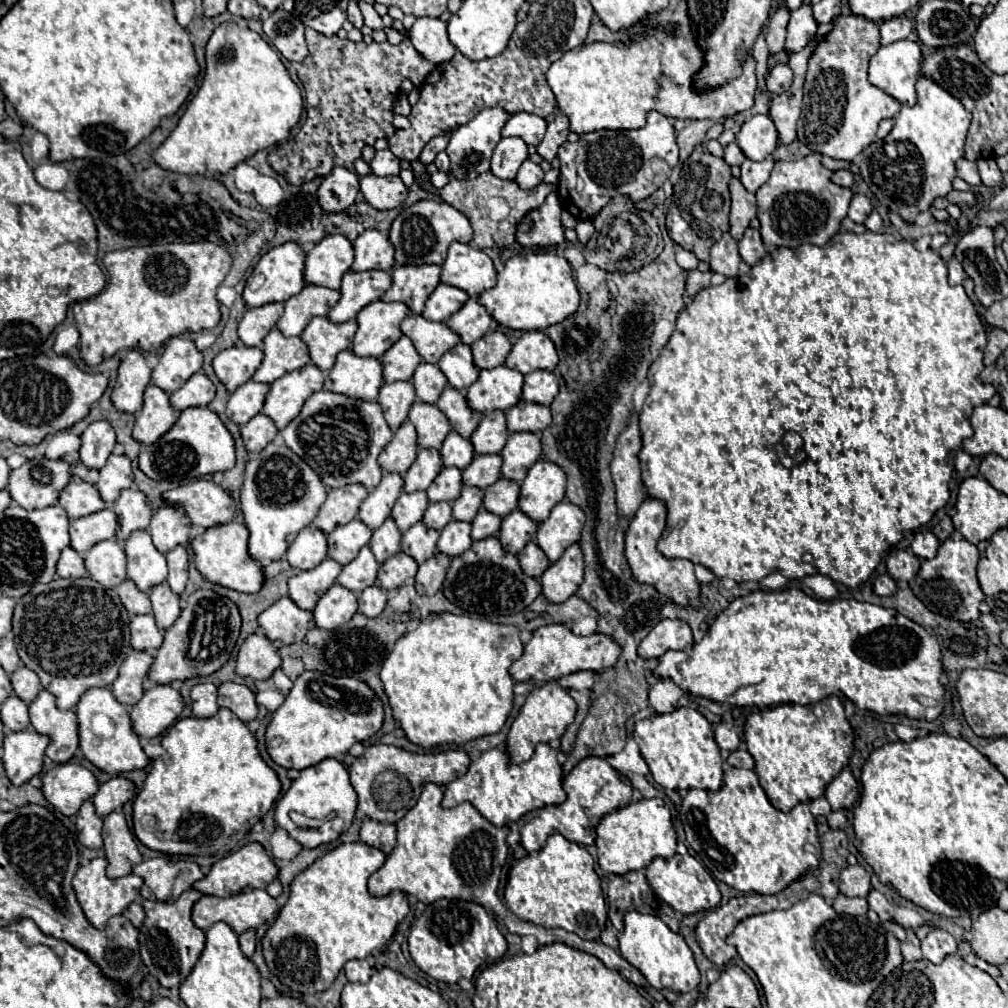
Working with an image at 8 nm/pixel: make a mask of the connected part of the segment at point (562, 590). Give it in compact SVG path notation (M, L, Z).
M577 543L569 545L559 561L551 563L551 567L541 575L541 595L549 603L567 601L583 581L583 553Z

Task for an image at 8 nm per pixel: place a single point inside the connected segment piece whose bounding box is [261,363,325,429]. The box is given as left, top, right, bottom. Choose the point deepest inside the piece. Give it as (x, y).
(286, 397)

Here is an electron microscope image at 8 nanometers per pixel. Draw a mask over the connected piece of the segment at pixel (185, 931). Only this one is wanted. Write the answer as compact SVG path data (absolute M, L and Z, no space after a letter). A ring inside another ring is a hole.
M189 889L177 901L171 903L143 901L143 909L147 915L143 927L139 929L139 951L149 975L155 977L163 987L181 985L181 981L187 979L199 955L203 953L205 933L191 919L191 909L195 901L199 901L201 897L203 897L201 891Z

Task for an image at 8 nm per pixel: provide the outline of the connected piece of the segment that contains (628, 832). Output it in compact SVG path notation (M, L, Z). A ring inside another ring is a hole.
M641 799L621 809L607 813L597 825L597 861L605 873L625 875L635 869L645 869L655 857L675 855L677 841L671 823L671 811L663 799Z

